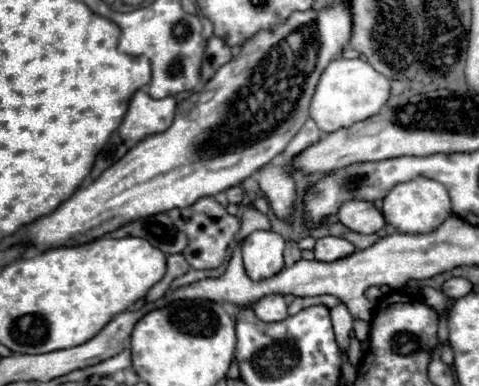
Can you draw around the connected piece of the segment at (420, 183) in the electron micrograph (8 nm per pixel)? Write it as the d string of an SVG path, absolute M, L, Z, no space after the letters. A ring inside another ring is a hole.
M421 176L411 182L397 184L383 200L385 220L393 224L399 232L407 232L407 234L429 234L437 230L449 214L451 214L451 202L447 190L439 182Z

